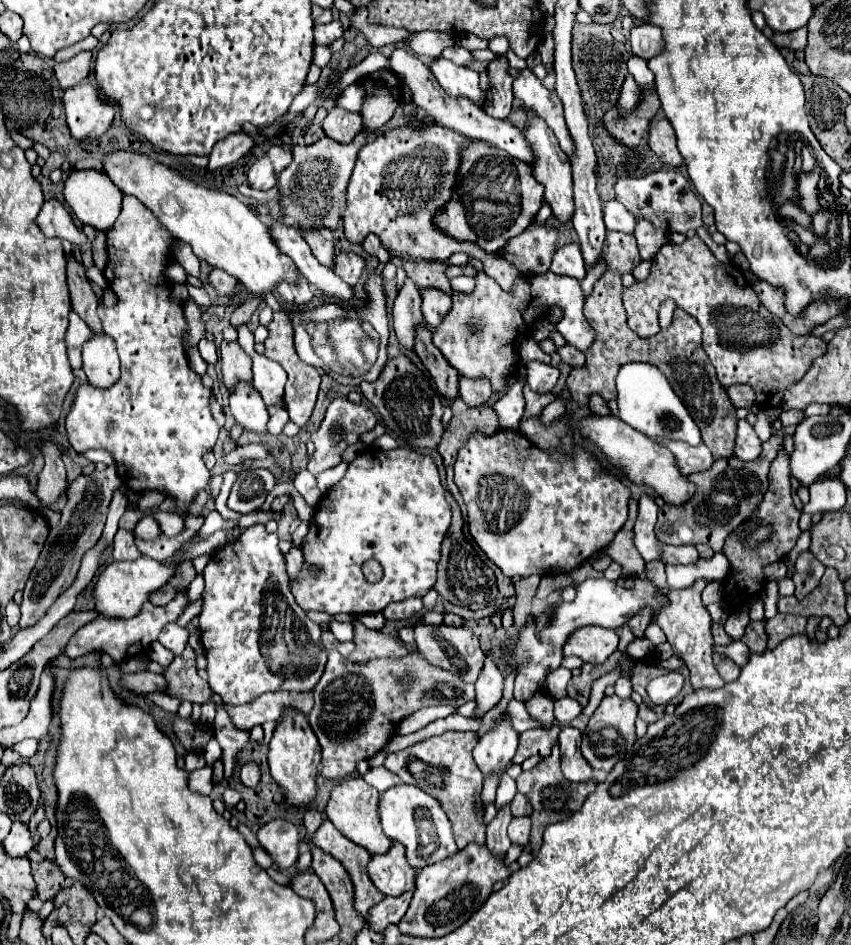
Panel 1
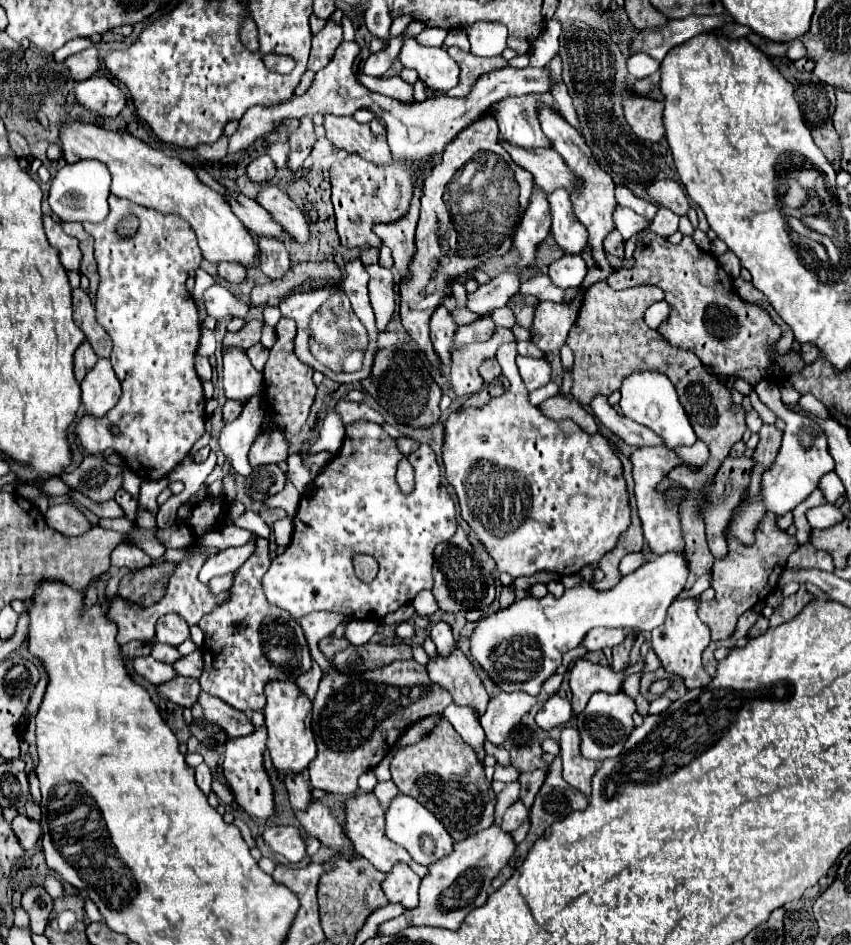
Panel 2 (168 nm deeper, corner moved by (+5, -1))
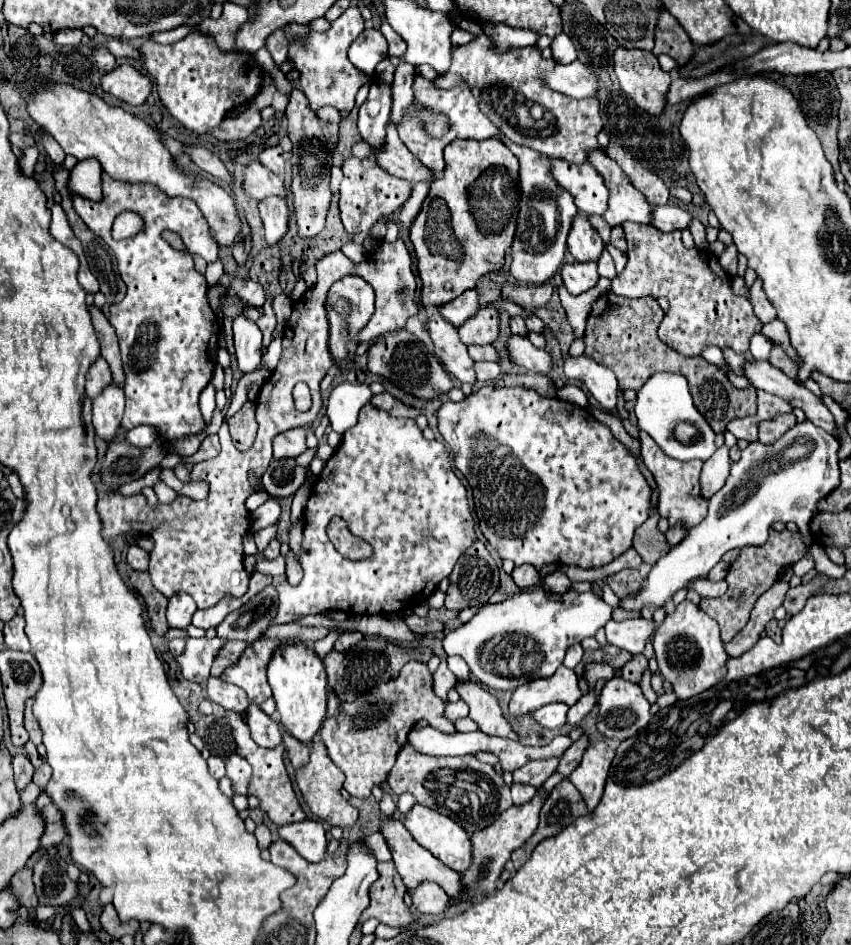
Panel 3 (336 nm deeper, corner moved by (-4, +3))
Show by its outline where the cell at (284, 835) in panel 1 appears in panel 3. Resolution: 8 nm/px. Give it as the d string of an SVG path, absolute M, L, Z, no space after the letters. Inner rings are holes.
M303 820L281 826L279 836L287 840L307 862L321 862L327 854L325 826L319 820Z

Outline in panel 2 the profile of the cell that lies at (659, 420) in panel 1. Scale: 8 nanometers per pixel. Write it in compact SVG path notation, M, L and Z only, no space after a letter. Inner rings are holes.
M648 370L634 372L634 374L630 374L630 376L626 376L622 380L620 392L622 392L620 408L622 408L622 414L626 418L648 426L658 436L662 436L666 440L666 444L670 444L670 446L678 446L678 444L690 446L690 444L696 442L696 434L694 434L694 430L692 430L692 426L688 422L688 416L686 416L682 404L678 402L676 390L674 390L672 382L664 374L648 372Z

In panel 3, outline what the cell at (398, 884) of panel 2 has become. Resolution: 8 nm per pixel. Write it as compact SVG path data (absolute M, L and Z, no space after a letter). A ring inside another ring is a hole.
M423 882L419 888L413 890L413 906L419 914L441 916L449 904L451 904L451 898L447 896L447 892L443 892L433 882Z

